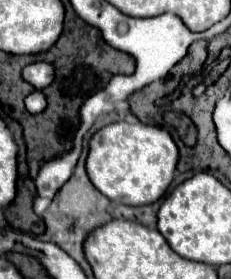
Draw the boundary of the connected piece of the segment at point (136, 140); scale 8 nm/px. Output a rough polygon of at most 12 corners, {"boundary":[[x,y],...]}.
{"boundary":[[114,122],[90,140],[86,170],[110,200],[144,206],[174,180],[164,128]]}

